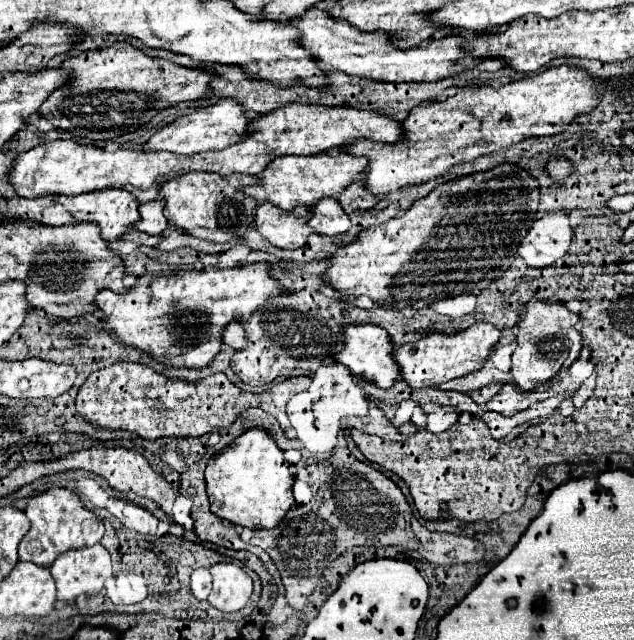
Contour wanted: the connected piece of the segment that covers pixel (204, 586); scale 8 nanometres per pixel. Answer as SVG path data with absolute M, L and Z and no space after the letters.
M196 569L190 577L190 589L192 589L192 595L198 599L198 601L206 601L206 597L210 595L212 591L212 577L210 577L210 571L208 569Z

